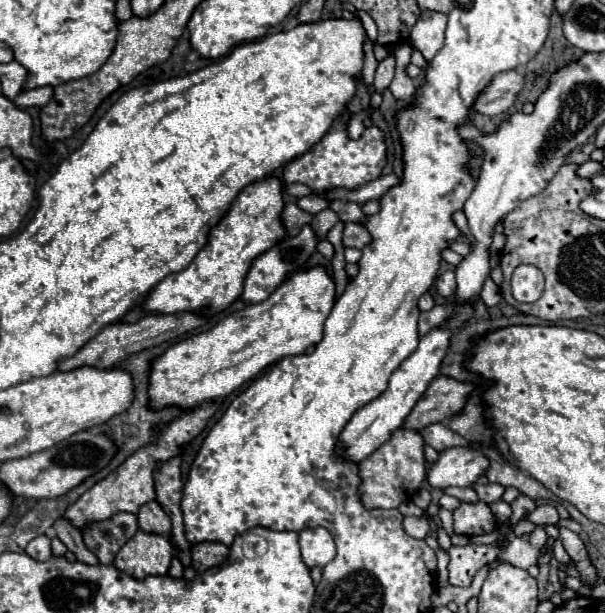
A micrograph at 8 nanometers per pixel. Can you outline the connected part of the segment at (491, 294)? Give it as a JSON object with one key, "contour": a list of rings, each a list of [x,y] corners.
{"contour":[[[487,279],[487,281],[485,281],[483,291],[481,291],[481,299],[483,299],[483,303],[485,303],[487,307],[495,307],[495,305],[501,301],[499,287],[497,287],[491,279]]]}

